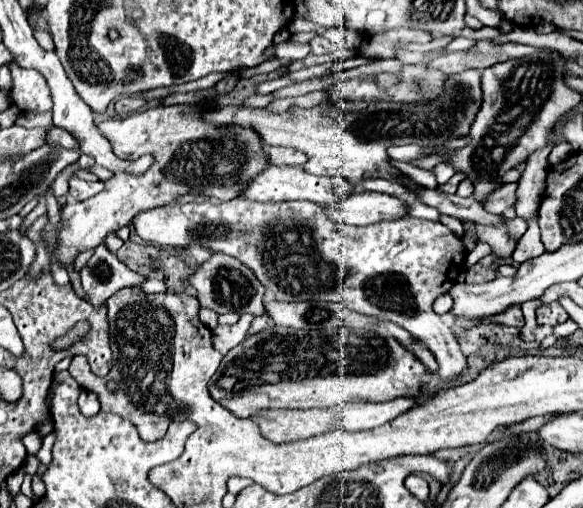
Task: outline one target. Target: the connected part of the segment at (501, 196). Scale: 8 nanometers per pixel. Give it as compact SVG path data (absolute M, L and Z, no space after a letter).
M506 183L498 189L494 189L484 201L482 201L482 207L490 213L496 213L496 215L502 215L508 207L514 207L516 203L516 187L518 183Z

